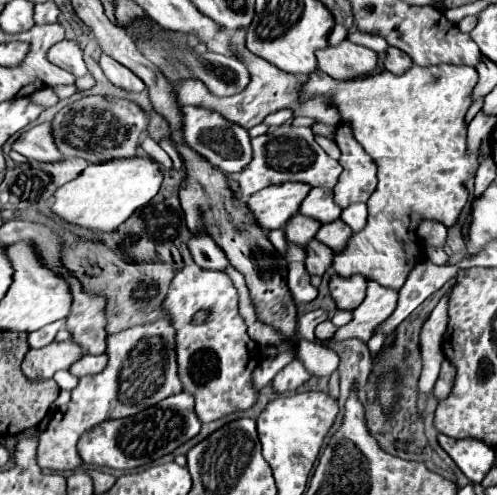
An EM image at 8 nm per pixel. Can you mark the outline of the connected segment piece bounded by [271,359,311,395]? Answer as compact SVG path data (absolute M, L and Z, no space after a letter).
M291 361L287 367L283 367L277 377L273 379L271 387L277 395L285 395L285 393L293 393L299 385L303 385L311 375L305 371L305 367L301 365L301 361Z

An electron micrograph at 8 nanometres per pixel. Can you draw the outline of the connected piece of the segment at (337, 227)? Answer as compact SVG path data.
M335 219L331 223L321 225L321 229L317 231L315 239L325 243L327 247L331 247L335 253L341 253L341 249L345 249L345 245L347 245L351 235L353 235L351 227L347 227L341 219Z

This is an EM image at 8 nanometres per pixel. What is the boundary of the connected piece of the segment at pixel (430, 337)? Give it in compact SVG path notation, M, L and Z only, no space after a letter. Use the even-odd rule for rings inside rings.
M453 287L439 299L437 307L433 309L433 313L429 315L429 319L425 321L425 325L421 329L421 361L423 361L423 369L421 369L421 377L419 377L421 391L433 389L435 377L439 375L439 365L445 359L443 351L441 351L441 339L447 329L447 305L449 305L451 291L453 291Z

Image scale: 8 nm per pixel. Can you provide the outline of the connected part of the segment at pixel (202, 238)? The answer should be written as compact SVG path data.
M193 233L191 239L187 241L187 247L193 255L193 261L201 269L225 271L229 259L225 257L225 253L221 253L221 247L215 245L215 241L207 233Z

